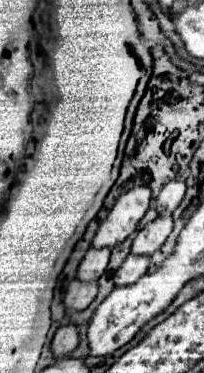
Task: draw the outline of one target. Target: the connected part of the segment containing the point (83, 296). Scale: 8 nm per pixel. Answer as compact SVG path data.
M74 279L66 289L64 305L66 309L82 311L94 301L96 293L98 293L98 283L80 283L78 279Z

